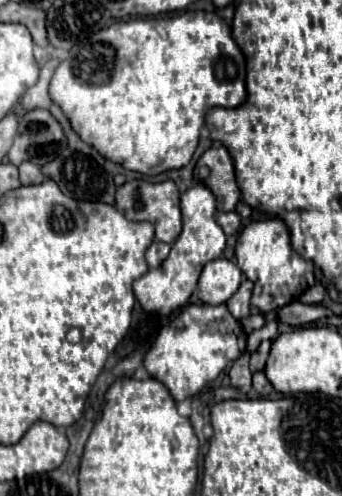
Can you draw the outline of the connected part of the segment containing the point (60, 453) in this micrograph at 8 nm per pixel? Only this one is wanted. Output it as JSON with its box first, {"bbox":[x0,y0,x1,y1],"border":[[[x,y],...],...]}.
{"bbox":[19,421,69,473],"border":[[[45,421],[31,425],[19,441],[19,445],[33,445],[33,465],[37,473],[57,469],[63,463],[69,449],[65,433]]]}

